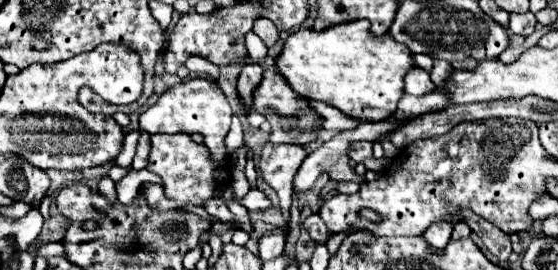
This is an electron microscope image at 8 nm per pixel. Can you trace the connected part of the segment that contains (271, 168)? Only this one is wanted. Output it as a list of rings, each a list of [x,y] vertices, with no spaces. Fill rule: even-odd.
[[[267,143],[261,153],[261,171],[263,179],[277,191],[281,199],[281,209],[285,215],[285,221],[289,225],[289,207],[293,201],[291,191],[291,179],[303,159],[307,157],[307,149],[301,145],[285,145],[285,143]]]

